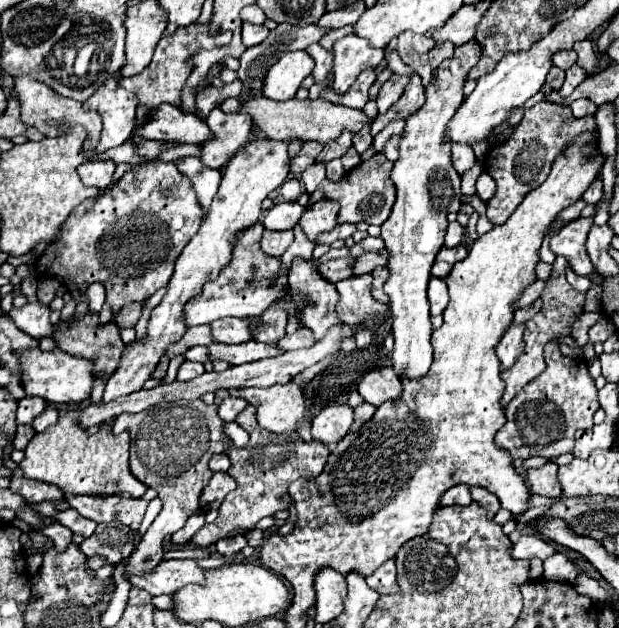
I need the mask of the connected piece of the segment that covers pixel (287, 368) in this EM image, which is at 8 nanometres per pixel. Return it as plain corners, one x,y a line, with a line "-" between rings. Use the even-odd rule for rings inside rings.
335,325
335,329
329,329
327,335
317,341
313,347
309,349
299,349
299,351
287,351
279,357
273,357
273,359
261,359
261,361
253,361
253,363
243,363
243,365
237,365
237,367
229,367
227,371
223,373
203,373
201,377
193,379
193,381
187,381
187,383
179,383
179,381
173,381
169,385
159,385
155,389
141,389
141,391
135,391
131,395
125,395
125,397
119,397
117,401
111,401
111,403
93,403
89,405
87,409
81,411
81,417
79,417
79,423
81,427
93,427
97,423
103,423
103,421
109,421
109,419
115,419
119,417
121,413
139,413
151,405
157,405
161,401
179,401
179,399
199,399
203,393
215,393
219,389
239,389
239,387
271,387
271,385
277,385
277,383
289,383
297,373
301,373
303,369
319,363
321,359
333,355
339,351
341,343
347,339
347,337
355,337
359,331
363,329
351,329
351,325

